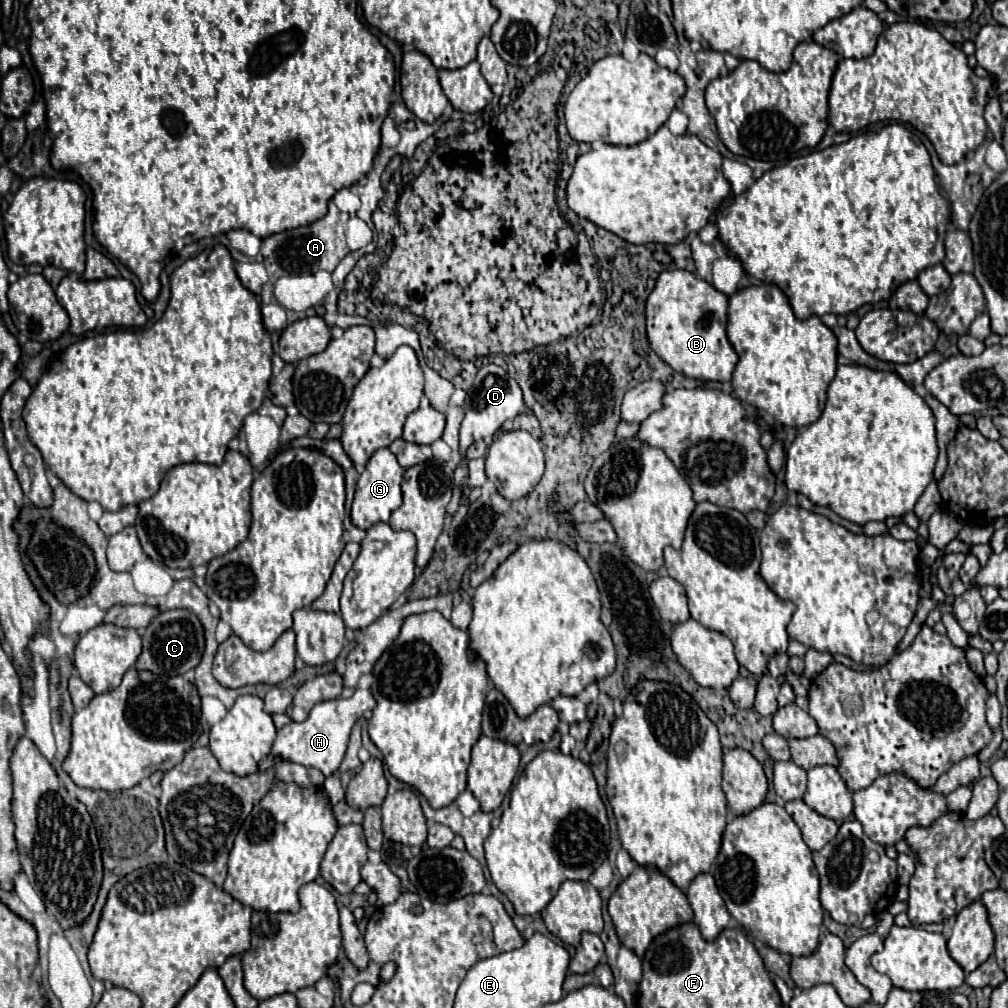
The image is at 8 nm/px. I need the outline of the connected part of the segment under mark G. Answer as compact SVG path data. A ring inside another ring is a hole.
M381 448L369 458L363 474L357 480L355 500L351 508L351 520L357 528L367 530L377 522L389 522L391 512L401 506L401 478L403 478L403 468L399 466L395 454L389 448Z

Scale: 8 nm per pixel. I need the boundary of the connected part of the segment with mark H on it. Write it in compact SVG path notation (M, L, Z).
M357 690L351 698L335 698L321 702L311 710L307 720L291 722L277 732L277 740L273 744L273 756L281 756L283 760L301 766L313 766L321 770L325 776L331 776L339 770L343 762L353 724L365 714L365 710L371 710L373 706L375 700L369 690Z

